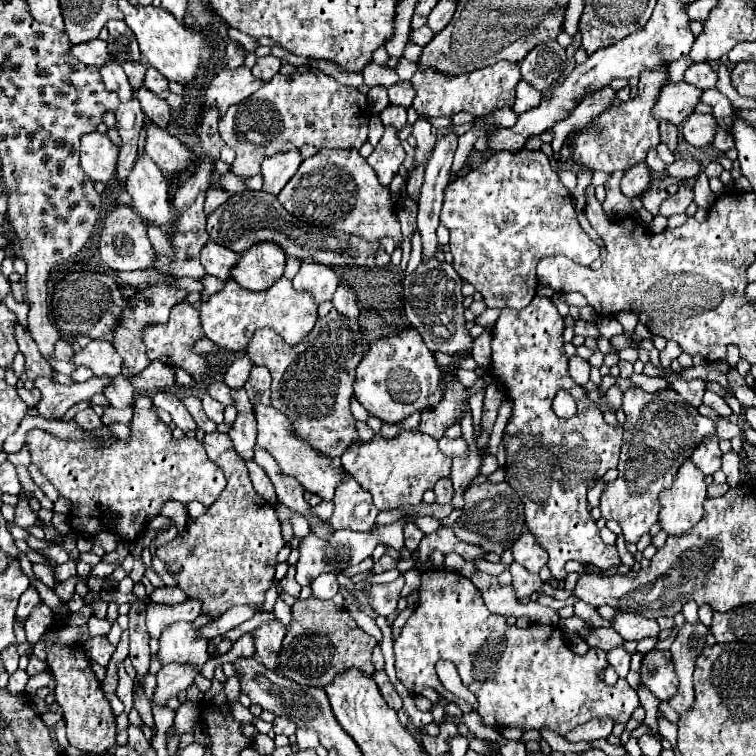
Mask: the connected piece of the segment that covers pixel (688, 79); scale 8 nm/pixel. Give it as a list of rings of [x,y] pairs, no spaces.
[[[693,63],[687,71],[685,71],[685,77],[683,77],[685,83],[691,83],[699,89],[711,89],[715,87],[717,83],[717,73],[709,67],[709,63]]]

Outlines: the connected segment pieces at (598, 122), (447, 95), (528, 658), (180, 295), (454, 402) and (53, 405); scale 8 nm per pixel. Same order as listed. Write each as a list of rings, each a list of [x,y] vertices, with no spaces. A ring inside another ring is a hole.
[[[667,67],[645,70],[640,74],[638,94],[627,103],[617,103],[609,111],[595,117],[583,131],[573,137],[573,159],[583,169],[599,169],[605,173],[613,173],[617,169],[629,169],[641,161],[645,161],[649,149],[661,143],[659,139],[659,119],[651,115],[653,105],[657,103],[661,89],[669,83]]]
[[[501,61],[501,63],[477,69],[473,73],[463,73],[457,77],[441,77],[437,71],[421,69],[419,65],[411,81],[417,91],[413,99],[413,107],[419,109],[419,117],[437,117],[437,115],[451,117],[461,111],[467,111],[475,117],[485,117],[485,115],[491,115],[495,109],[513,107],[515,87],[521,81],[521,73],[519,73],[519,65],[509,61]]]
[[[446,570],[423,571],[419,595],[417,609],[395,641],[397,677],[413,695],[431,687],[447,701],[457,703],[463,713],[473,711],[469,703],[439,683],[435,663],[445,659],[457,667],[463,685],[477,697],[479,707],[475,711],[483,717],[483,723],[495,729],[549,727],[565,735],[593,717],[611,717],[615,723],[627,723],[639,707],[639,697],[625,679],[619,679],[613,687],[597,679],[597,669],[607,667],[605,651],[589,649],[583,657],[575,655],[557,625],[531,623],[525,629],[509,627],[505,617],[487,611],[471,579]]]
[[[159,281],[159,283],[151,283],[143,289],[137,289],[131,297],[129,297],[129,303],[127,307],[123,309],[121,313],[121,319],[115,327],[115,333],[113,333],[113,347],[117,349],[117,353],[121,355],[123,359],[123,365],[129,373],[129,377],[133,375],[139,375],[151,361],[147,357],[147,347],[143,343],[143,329],[149,327],[149,325],[157,325],[157,323],[167,323],[169,319],[169,311],[173,305],[181,303],[187,299],[187,291],[185,289],[177,289],[177,287],[171,287],[169,281]]]
[[[459,359],[451,361],[447,367],[443,367],[443,397],[435,407],[423,409],[421,411],[421,419],[419,419],[419,433],[425,435],[433,435],[433,439],[441,439],[445,435],[445,431],[459,423],[463,419],[463,411],[467,405],[467,387],[459,381],[457,377],[457,369],[459,369]]]
[[[37,377],[35,387],[41,391],[37,411],[41,417],[61,419],[73,405],[89,401],[95,393],[103,393],[105,383],[109,383],[109,377],[93,377],[85,383],[73,383],[73,385],[59,385],[53,383],[51,377]]]

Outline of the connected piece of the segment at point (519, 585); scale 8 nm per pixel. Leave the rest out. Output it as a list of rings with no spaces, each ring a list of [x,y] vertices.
[[[511,563],[511,575],[513,575],[513,587],[517,591],[517,597],[531,597],[535,591],[541,589],[541,579],[537,573],[529,573],[525,571],[525,567],[521,567],[519,563]]]

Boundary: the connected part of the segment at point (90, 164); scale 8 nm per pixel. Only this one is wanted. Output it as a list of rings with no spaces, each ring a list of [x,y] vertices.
[[[97,131],[81,137],[81,167],[93,181],[107,183],[115,175],[119,147]]]

